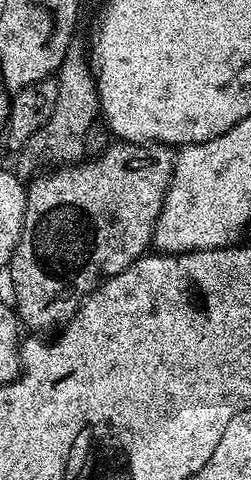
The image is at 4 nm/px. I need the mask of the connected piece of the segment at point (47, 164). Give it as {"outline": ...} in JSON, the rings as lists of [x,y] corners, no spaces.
{"outline":[[[73,46],[68,50],[68,57],[62,61],[58,69],[57,79],[57,102],[54,103],[53,113],[50,118],[34,135],[29,138],[26,145],[26,152],[32,155],[36,164],[41,164],[41,169],[48,170],[53,166],[75,164],[85,159],[84,147],[86,146],[86,132],[92,123],[98,120],[101,115],[100,95],[96,93],[96,77],[94,68],[87,59],[80,57],[79,47]]]}

